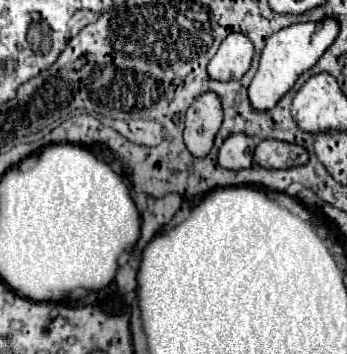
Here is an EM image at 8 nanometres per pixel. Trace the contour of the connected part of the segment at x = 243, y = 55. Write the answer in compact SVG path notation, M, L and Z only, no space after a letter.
M230 33L208 63L208 75L216 81L238 81L250 69L254 43L244 33Z

